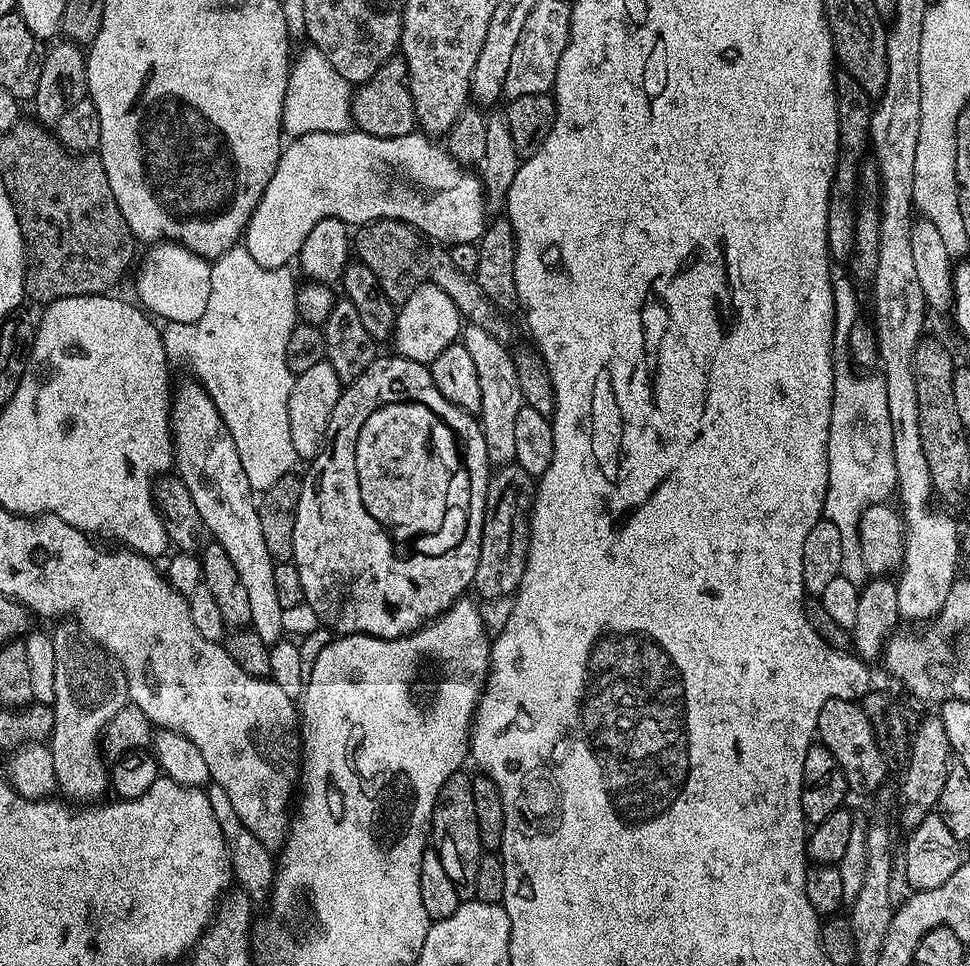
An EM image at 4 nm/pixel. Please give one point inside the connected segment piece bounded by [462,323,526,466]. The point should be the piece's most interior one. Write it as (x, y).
(498, 378)

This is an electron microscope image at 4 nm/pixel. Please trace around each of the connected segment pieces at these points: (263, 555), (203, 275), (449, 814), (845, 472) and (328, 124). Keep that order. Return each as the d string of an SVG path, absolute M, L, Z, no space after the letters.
M199 382L191 383L182 385L177 392L175 389L172 396L170 419L174 472L182 482L186 482L186 490L190 490L190 498L194 498L199 523L203 527L205 524L212 535L209 537L226 550L230 562L234 562L234 570L238 570L238 578L242 578L246 585L252 631L262 638L264 644L271 646L285 635L282 626L284 608L278 606L274 591L276 564L262 538L262 522L258 522L260 509L250 495L234 438L222 414L218 414L218 406L214 406L210 394Z
M156 242L144 256L140 264L140 273L136 276L135 299L153 317L173 324L193 324L206 314L208 301L208 274L210 264L205 257L194 254L186 246L171 242Z
M467 771L455 772L438 790L438 798L432 811L431 843L442 858L442 866L450 882L454 882L454 890L458 890L461 901L476 899L474 881L478 879L478 862L482 855L482 845L478 834L478 814L474 814L474 790L472 776Z
M835 277L834 294L835 333L832 336L832 406L830 432L827 435L827 492L823 519L834 522L842 534L842 566L840 575L850 578L858 586L869 579L862 566L858 522L870 505L889 501L896 490L897 467L894 466L893 427L887 405L886 384L881 375L856 378L848 350L850 332L859 321L858 298L851 277Z
M305 46L300 53L295 53L288 69L288 85L284 99L282 128L289 137L295 138L319 132L346 132L353 127L352 93L353 85L349 84L330 62L322 50Z

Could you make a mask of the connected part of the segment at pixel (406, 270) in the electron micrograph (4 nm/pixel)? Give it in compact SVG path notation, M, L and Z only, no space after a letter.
M371 220L363 225L354 236L354 252L366 266L370 266L370 274L378 278L378 286L382 286L382 294L390 298L394 305L401 305L414 294L420 284L425 283L426 268L422 263L422 248L416 229L400 220Z

